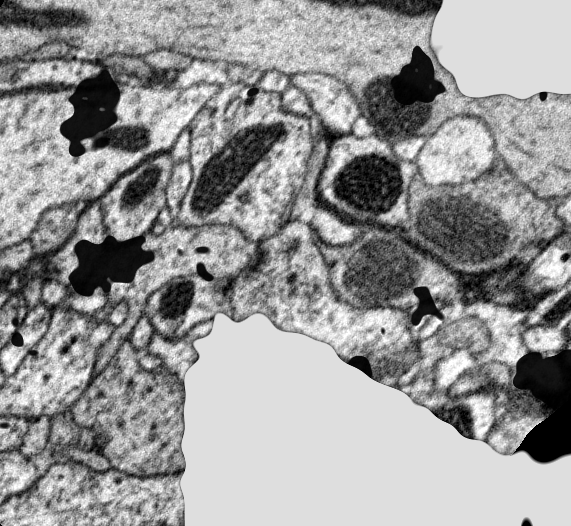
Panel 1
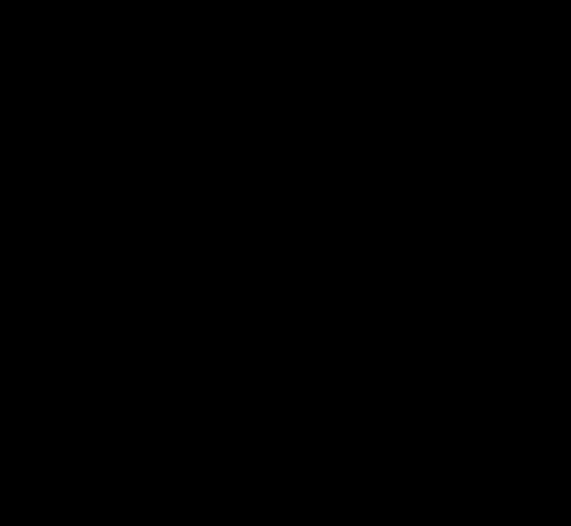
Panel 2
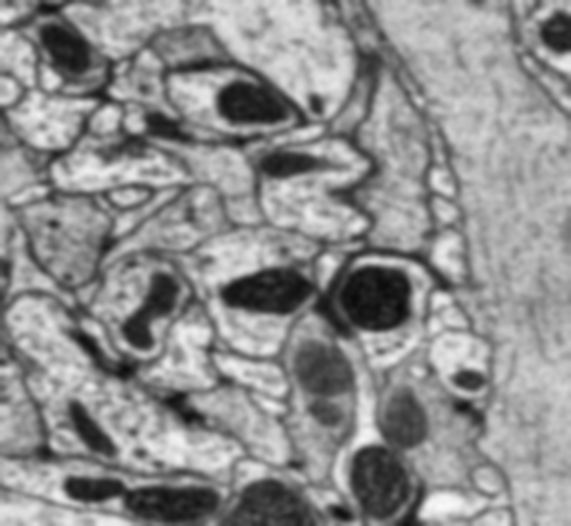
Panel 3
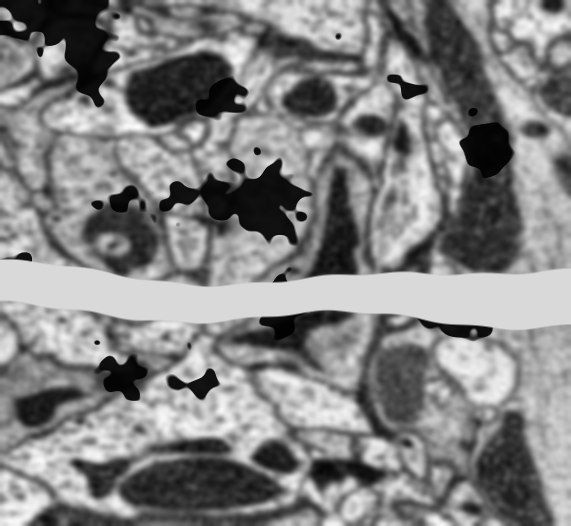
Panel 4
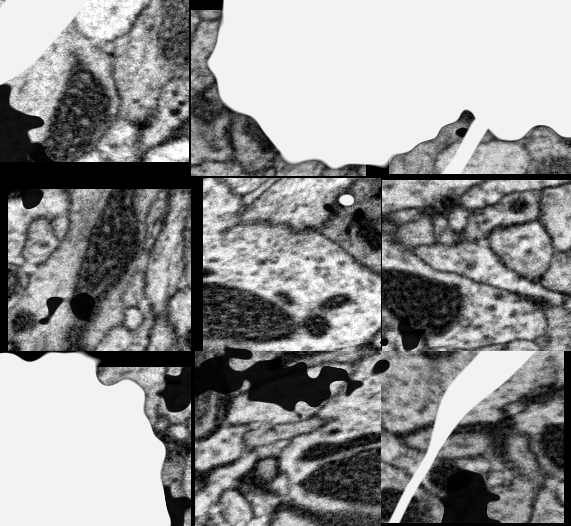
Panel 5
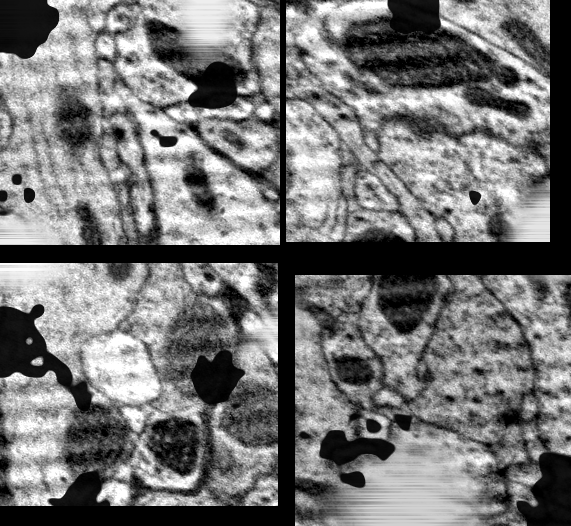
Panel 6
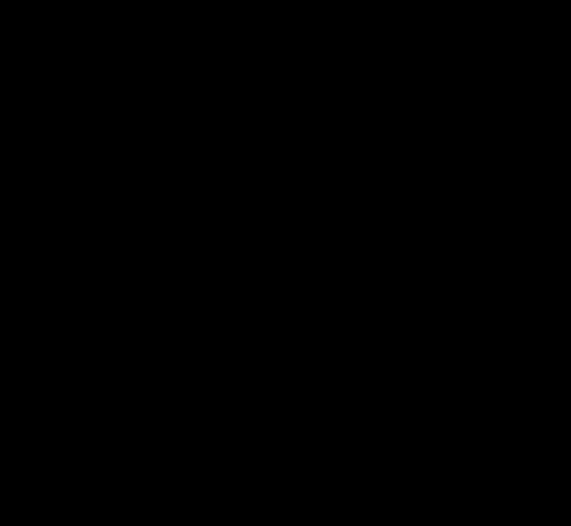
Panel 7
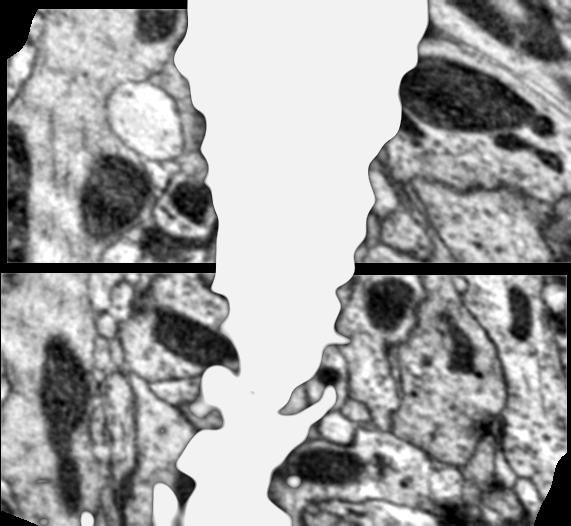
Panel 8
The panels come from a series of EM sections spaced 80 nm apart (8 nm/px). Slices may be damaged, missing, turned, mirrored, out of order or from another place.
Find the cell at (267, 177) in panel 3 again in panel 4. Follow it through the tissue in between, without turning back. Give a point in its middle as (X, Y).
(363, 130)

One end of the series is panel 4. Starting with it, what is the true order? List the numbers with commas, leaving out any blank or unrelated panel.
4, 5, 8, 6, 1, 3

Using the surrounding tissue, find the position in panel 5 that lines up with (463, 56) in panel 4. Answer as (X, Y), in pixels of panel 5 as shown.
(99, 247)

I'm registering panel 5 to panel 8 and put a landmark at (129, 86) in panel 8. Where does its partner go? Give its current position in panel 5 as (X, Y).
(87, 32)

